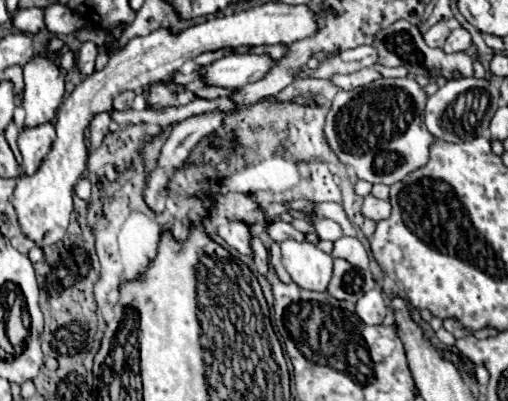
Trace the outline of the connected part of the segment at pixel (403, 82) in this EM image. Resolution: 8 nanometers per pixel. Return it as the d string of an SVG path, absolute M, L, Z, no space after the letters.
M412 76L390 78L390 80L378 78L368 88L358 88L358 90L350 90L350 92L340 90L334 96L332 106L328 110L324 136L330 144L330 148L340 158L340 162L352 166L360 180L390 186L390 184L402 180L412 170L422 168L430 158L430 146L436 142L436 138L428 132L428 128L424 124L426 98L428 98L426 92L422 90L422 86Z

